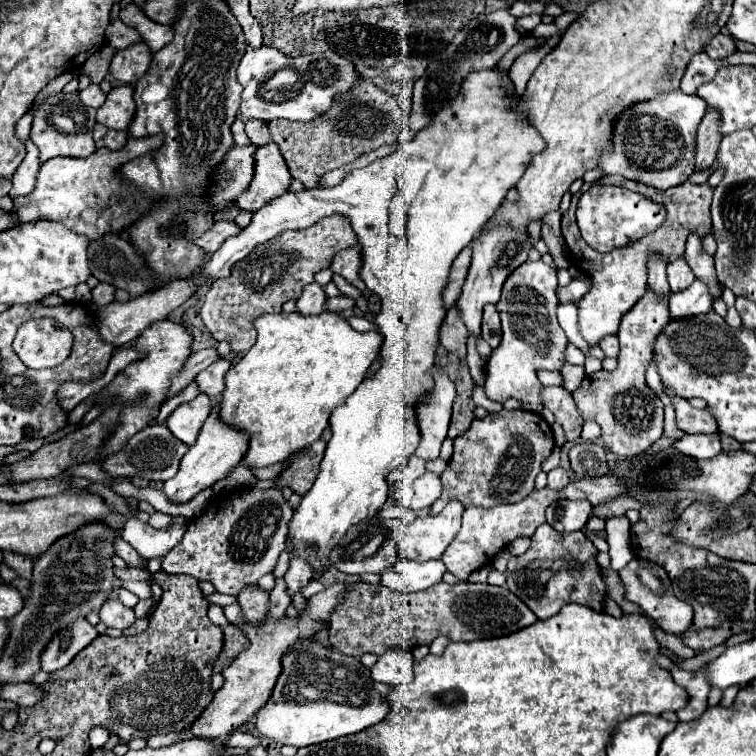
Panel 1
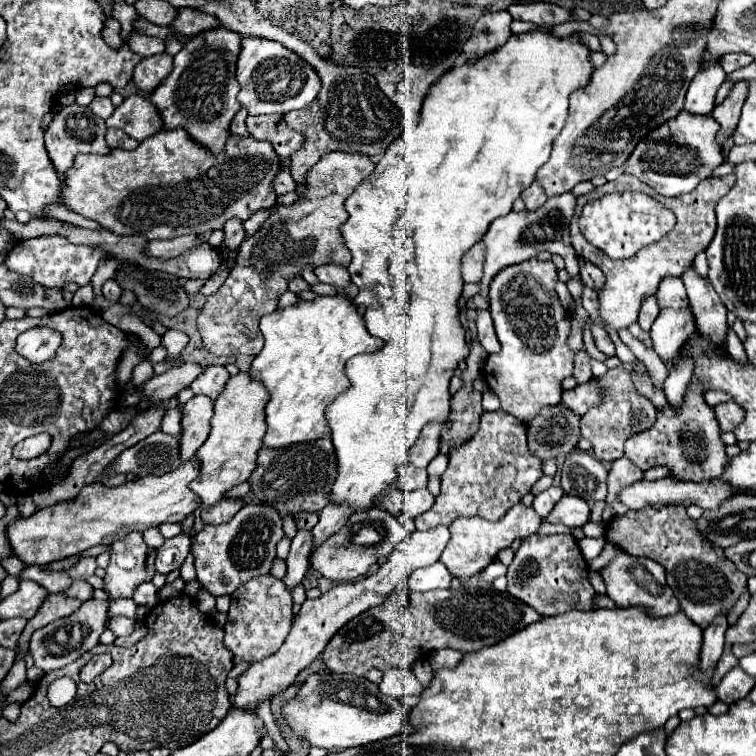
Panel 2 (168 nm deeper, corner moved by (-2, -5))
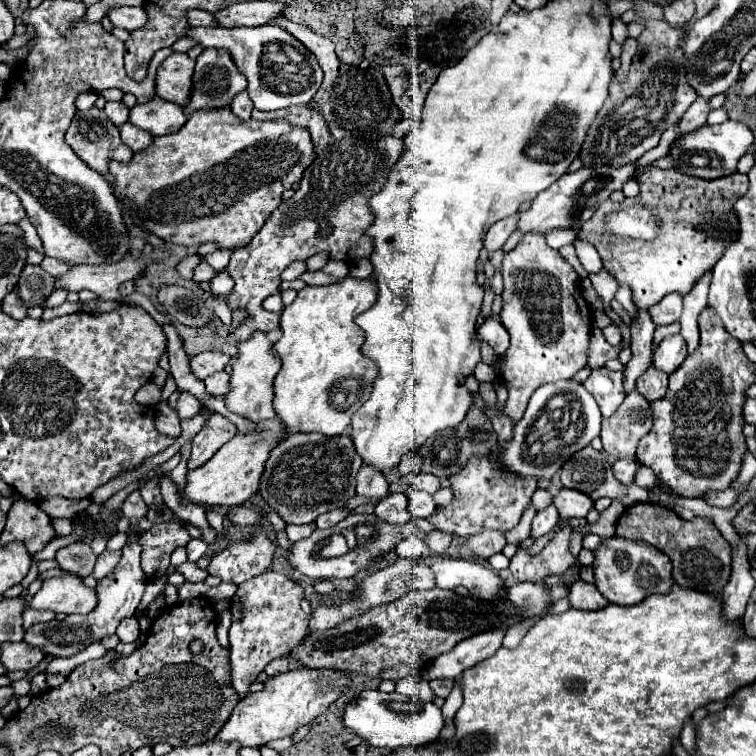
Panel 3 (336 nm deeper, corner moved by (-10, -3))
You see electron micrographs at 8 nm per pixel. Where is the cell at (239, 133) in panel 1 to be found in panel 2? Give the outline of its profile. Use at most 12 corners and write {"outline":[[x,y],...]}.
{"outline":[[239,110],[231,122],[231,134],[247,138],[247,110]]}

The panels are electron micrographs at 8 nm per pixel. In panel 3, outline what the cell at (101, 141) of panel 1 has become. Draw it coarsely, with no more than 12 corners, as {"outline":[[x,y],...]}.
{"outline":[[131,126],[121,128],[123,142],[133,152],[143,152],[153,144],[147,130]]}

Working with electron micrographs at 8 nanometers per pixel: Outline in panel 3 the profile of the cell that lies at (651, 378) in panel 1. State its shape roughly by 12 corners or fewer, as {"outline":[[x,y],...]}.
{"outline":[[620,286],[615,299],[626,309],[632,318],[635,305],[631,291],[627,286]]}

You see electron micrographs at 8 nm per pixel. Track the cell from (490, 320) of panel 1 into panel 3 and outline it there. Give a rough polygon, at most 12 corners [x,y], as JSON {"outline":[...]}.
{"outline":[[497,318],[479,326],[479,336],[497,356],[509,348],[509,334]]}

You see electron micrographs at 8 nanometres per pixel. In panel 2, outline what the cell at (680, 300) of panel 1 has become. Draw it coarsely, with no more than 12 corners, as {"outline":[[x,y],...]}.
{"outline":[[663,308],[651,326],[663,362],[695,334],[691,308]]}

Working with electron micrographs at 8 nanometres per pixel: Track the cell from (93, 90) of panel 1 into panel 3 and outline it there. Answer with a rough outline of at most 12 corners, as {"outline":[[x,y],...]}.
{"outline":[[107,102],[105,114],[115,126],[129,118],[129,108],[123,102]]}

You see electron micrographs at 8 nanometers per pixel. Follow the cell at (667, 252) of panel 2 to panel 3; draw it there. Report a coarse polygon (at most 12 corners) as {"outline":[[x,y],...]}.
{"outline":[[651,168],[653,240],[613,236],[607,200],[581,226],[639,308],[689,294],[739,234],[747,174]]}

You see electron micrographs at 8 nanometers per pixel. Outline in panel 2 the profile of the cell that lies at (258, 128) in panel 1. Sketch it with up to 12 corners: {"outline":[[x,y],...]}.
{"outline":[[247,116],[255,140],[273,146],[279,158],[301,148],[303,136],[281,116]]}

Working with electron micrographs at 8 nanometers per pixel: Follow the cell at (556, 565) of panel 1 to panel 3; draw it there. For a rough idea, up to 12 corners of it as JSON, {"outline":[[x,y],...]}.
{"outline":[[571,528],[553,534],[541,554],[517,550],[509,570],[517,580],[543,582],[577,560]]}

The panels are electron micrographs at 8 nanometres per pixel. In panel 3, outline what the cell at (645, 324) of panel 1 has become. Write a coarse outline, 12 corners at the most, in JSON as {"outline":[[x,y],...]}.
{"outline":[[635,390],[603,418],[603,450],[635,456],[651,430],[649,402]]}

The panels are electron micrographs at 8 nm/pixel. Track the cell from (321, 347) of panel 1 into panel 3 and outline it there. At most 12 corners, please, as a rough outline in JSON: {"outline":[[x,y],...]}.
{"outline":[[373,278],[305,286],[283,310],[273,406],[337,436],[379,368],[355,316]]}

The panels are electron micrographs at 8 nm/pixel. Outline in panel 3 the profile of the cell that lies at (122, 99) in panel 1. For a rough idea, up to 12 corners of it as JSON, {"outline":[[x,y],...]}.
{"outline":[[159,96],[131,108],[129,122],[153,136],[187,122],[181,106]]}

